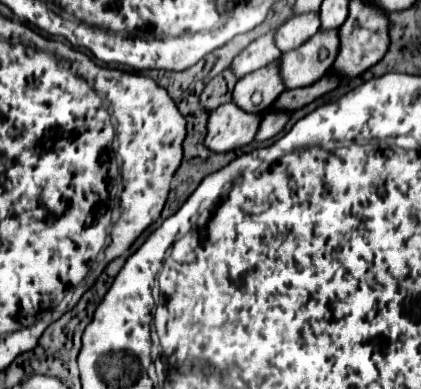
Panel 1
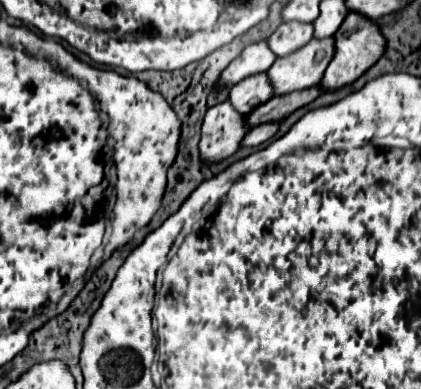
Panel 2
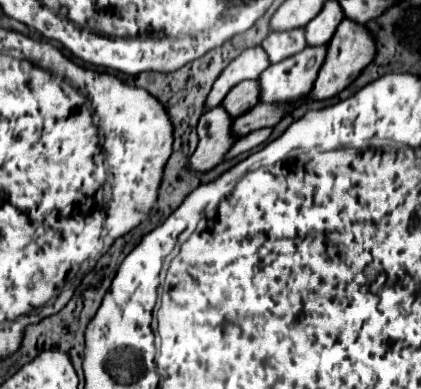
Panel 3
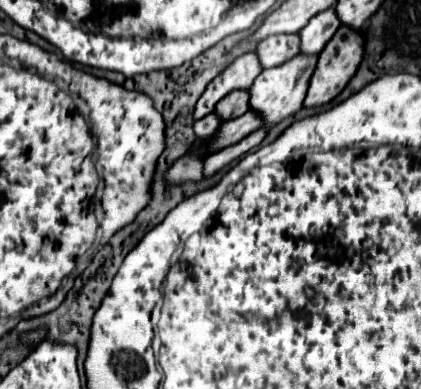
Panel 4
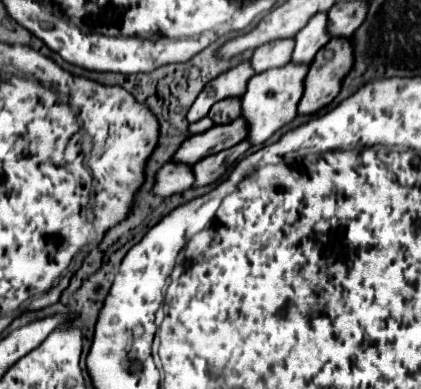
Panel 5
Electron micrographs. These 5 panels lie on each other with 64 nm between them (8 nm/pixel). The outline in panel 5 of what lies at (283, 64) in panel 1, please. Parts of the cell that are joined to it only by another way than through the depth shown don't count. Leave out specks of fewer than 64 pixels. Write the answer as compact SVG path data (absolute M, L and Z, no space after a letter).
M286 64L280 68L266 70L262 74L256 74L248 80L246 92L240 98L242 112L240 118L248 126L248 142L250 146L262 146L274 132L278 132L282 126L292 122L296 118L296 106L304 92L304 76L308 72L308 66L298 64Z

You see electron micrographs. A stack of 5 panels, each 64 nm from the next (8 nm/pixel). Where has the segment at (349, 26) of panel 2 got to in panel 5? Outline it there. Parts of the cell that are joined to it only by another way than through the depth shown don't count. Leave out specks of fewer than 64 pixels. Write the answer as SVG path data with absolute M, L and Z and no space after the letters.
M332 38L314 56L304 80L304 96L298 114L308 116L330 104L340 92L340 82L352 68L352 44L346 38Z

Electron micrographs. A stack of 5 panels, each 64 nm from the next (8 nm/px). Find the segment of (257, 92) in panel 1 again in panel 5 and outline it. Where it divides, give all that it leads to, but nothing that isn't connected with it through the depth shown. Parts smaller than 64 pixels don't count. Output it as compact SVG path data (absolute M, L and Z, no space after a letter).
M226 98L216 102L210 108L208 118L212 118L214 124L228 124L240 116L240 98Z

